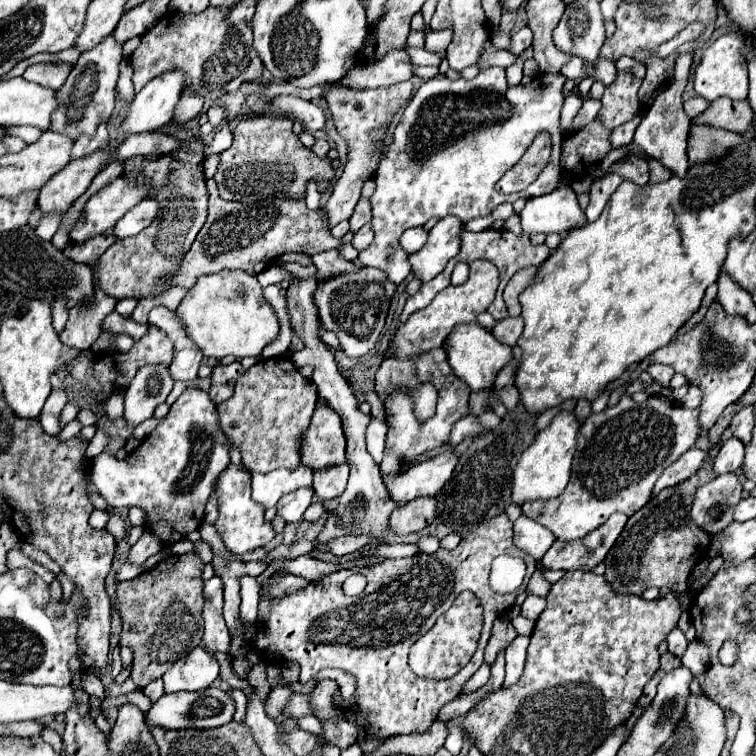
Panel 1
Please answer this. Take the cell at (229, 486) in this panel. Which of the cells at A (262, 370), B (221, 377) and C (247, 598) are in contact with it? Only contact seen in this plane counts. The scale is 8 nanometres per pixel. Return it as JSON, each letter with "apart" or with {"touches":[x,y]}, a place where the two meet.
{"A":{"touches":[246,469]},"B":"apart","C":"apart"}

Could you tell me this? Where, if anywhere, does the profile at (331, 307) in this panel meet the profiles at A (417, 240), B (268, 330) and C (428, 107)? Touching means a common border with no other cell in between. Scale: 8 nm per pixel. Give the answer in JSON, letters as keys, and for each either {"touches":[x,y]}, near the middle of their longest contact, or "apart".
{"A":"apart","B":"apart","C":{"touches":[381,270]}}

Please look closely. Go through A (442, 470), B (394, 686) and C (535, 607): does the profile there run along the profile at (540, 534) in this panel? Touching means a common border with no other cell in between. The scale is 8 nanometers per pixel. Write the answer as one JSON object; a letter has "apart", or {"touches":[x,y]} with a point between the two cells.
{"A":"apart","B":{"touches":[518,548]},"C":"apart"}

